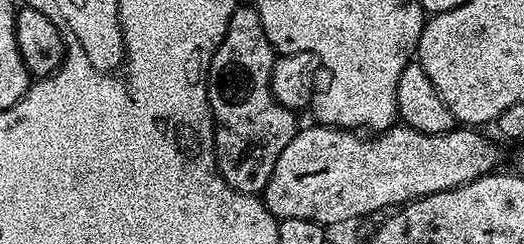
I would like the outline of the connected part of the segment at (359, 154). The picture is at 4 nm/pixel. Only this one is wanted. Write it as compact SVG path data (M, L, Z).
M336 126L317 127L321 128L302 127L298 130L295 138L287 142L283 154L279 154L279 162L275 162L275 170L267 182L263 199L269 213L278 221L307 218L326 226L345 224L348 220L357 220L372 212L384 213L404 206L410 200L470 184L480 176L488 176L500 169L497 167L501 164L502 145L496 139L493 141L480 136L477 133L480 131L469 126L454 126L450 132L443 134L423 134L404 126L394 126L376 134L362 134Z

